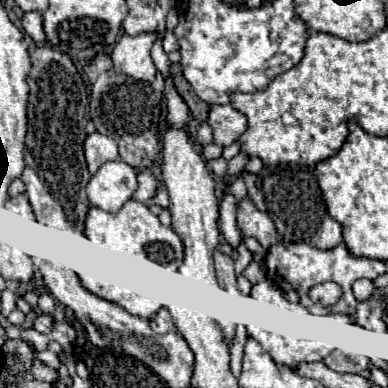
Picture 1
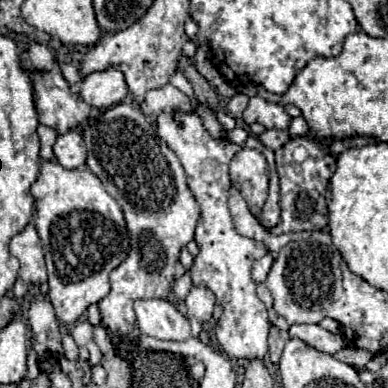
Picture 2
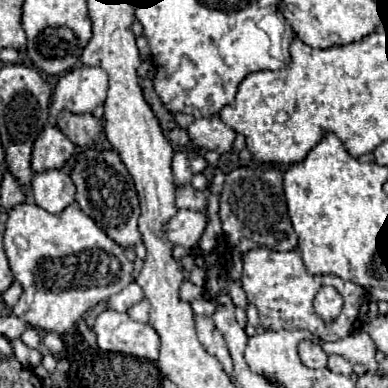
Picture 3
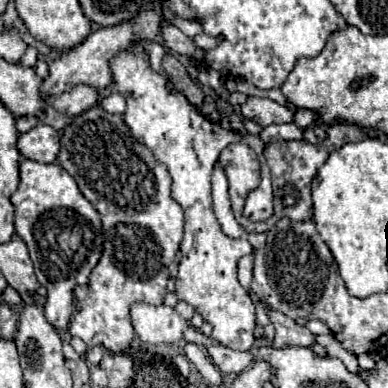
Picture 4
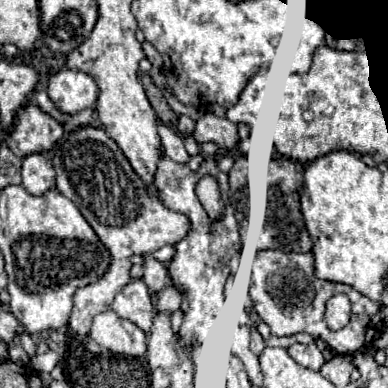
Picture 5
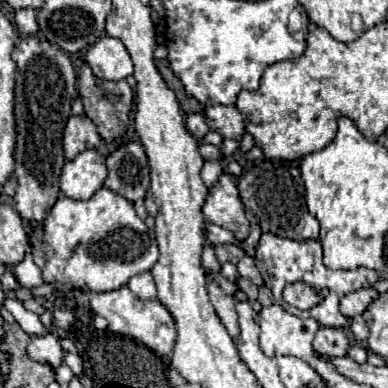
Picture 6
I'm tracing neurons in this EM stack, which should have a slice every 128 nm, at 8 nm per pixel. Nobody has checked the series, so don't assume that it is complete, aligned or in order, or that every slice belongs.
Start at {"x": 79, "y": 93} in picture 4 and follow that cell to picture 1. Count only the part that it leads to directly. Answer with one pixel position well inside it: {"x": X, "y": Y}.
{"x": 133, "y": 56}

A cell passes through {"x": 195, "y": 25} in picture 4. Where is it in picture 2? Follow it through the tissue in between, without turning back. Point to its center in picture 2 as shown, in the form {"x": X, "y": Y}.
{"x": 147, "y": 54}

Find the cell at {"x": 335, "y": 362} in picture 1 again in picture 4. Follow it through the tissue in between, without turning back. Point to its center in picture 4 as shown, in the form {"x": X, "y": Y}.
{"x": 288, "y": 332}

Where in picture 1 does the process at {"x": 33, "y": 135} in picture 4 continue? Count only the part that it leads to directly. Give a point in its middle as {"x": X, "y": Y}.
{"x": 113, "y": 188}

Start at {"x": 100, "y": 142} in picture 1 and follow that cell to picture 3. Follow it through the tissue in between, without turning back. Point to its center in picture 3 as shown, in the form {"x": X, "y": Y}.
{"x": 54, "y": 149}

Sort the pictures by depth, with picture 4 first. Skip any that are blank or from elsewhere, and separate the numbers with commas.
4, 2, 5, 3, 6, 1

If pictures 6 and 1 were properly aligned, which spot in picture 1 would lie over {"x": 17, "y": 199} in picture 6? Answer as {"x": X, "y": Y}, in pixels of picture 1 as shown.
{"x": 37, "y": 195}

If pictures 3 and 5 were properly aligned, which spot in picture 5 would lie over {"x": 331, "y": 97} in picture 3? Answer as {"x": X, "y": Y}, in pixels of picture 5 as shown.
{"x": 342, "y": 103}

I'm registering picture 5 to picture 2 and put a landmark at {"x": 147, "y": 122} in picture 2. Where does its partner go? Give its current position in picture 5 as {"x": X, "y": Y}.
{"x": 109, "y": 135}

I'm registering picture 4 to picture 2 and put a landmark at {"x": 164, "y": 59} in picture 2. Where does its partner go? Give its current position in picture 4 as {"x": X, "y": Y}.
{"x": 146, "y": 57}

